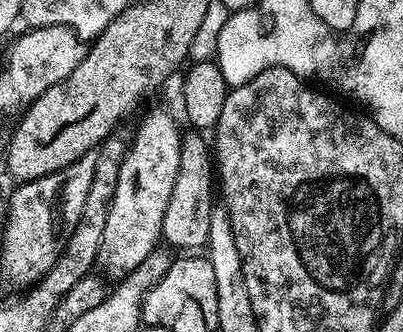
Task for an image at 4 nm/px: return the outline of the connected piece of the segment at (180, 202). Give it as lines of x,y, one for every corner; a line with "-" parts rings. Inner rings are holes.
195,130
188,131
182,137
181,166
177,170
177,183
173,186
173,194
169,197
169,210
165,210
162,239
172,244
170,247
184,248
187,254
196,250
206,249
209,238
209,218
213,201
211,201
211,178
213,168
209,166
209,144
202,140
200,133

